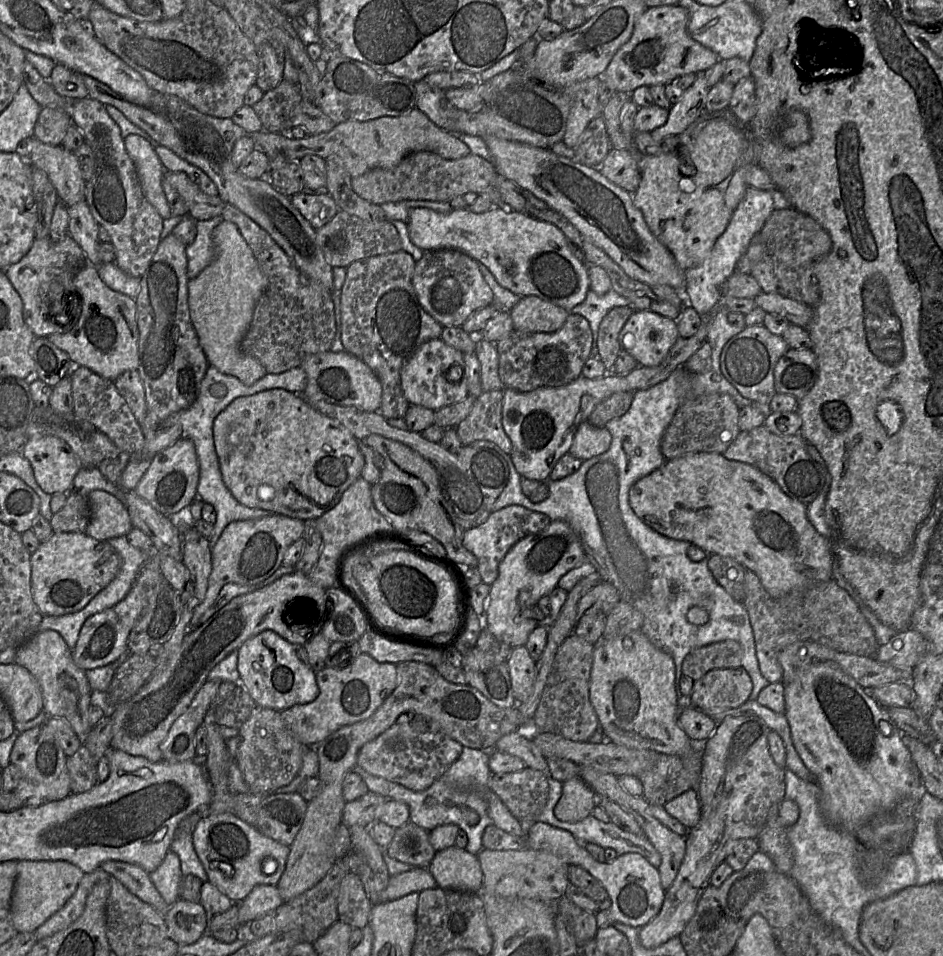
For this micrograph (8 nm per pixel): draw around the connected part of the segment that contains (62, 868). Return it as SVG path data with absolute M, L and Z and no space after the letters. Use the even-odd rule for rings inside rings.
M20 860L15 881L10 916L18 932L35 932L49 917L60 910L75 893L84 872L68 861Z

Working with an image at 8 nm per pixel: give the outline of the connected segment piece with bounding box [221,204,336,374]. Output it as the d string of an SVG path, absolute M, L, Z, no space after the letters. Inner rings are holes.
M227 204L221 216L237 225L267 279L250 327L241 341L241 351L257 360L267 374L299 367L309 356L329 351L336 333L332 291L304 275L270 234L238 208Z

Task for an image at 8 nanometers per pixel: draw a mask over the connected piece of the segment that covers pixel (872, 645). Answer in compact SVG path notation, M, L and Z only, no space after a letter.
M746 569L744 588L744 606L753 630L759 670L769 683L782 680L779 652L798 641L813 641L836 651L858 656L873 656L877 651L879 644L873 627L857 602L833 579L774 598L765 590L759 577Z

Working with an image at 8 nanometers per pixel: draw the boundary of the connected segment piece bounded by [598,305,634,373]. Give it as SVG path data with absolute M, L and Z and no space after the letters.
M631 305L617 306L612 308L601 321L598 331L598 351L607 373L613 371L615 361L622 348L619 333L633 311Z

